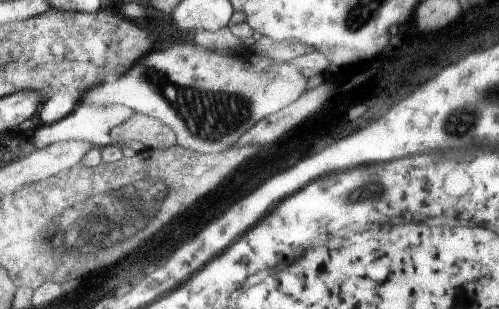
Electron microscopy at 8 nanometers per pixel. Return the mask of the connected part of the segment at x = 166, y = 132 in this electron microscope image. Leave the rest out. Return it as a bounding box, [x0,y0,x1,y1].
[109,113,175,149]

